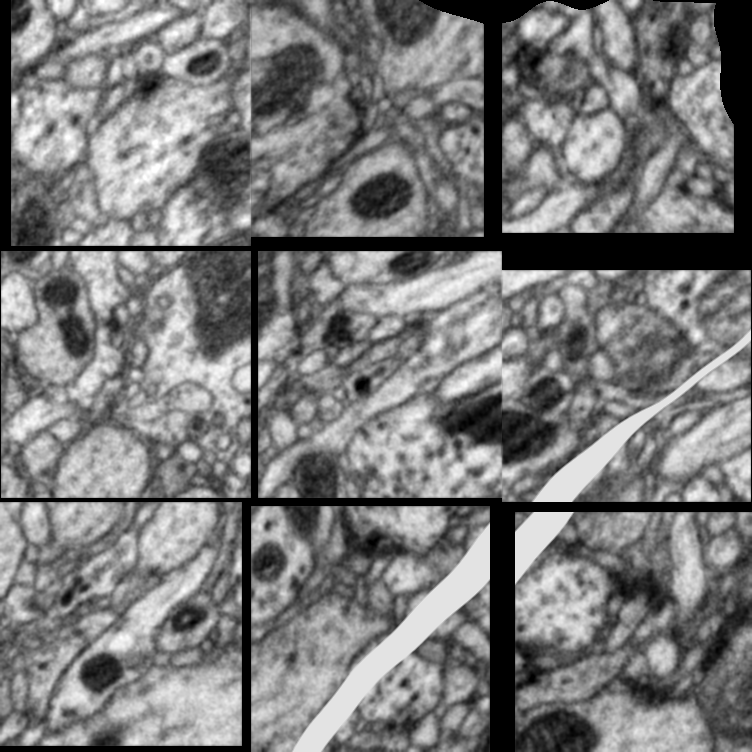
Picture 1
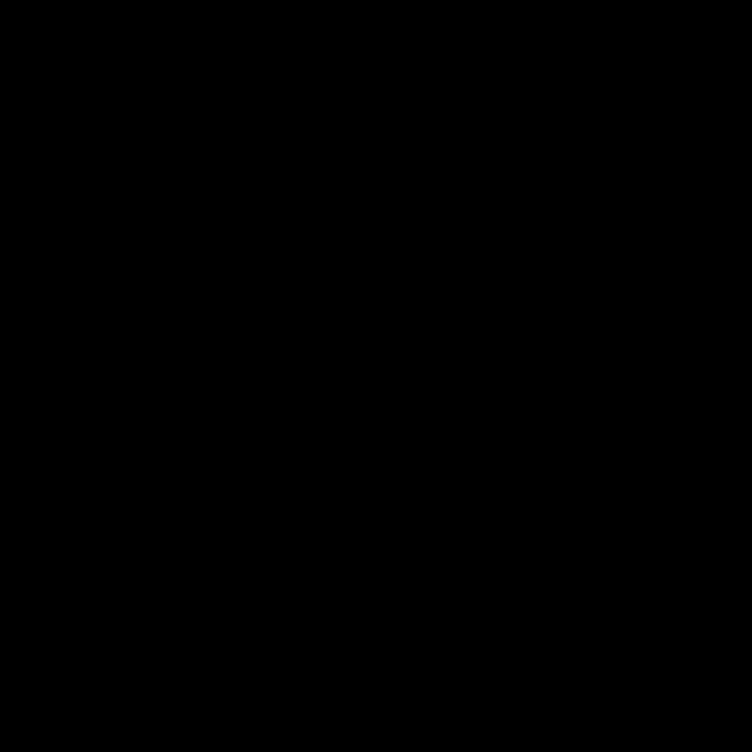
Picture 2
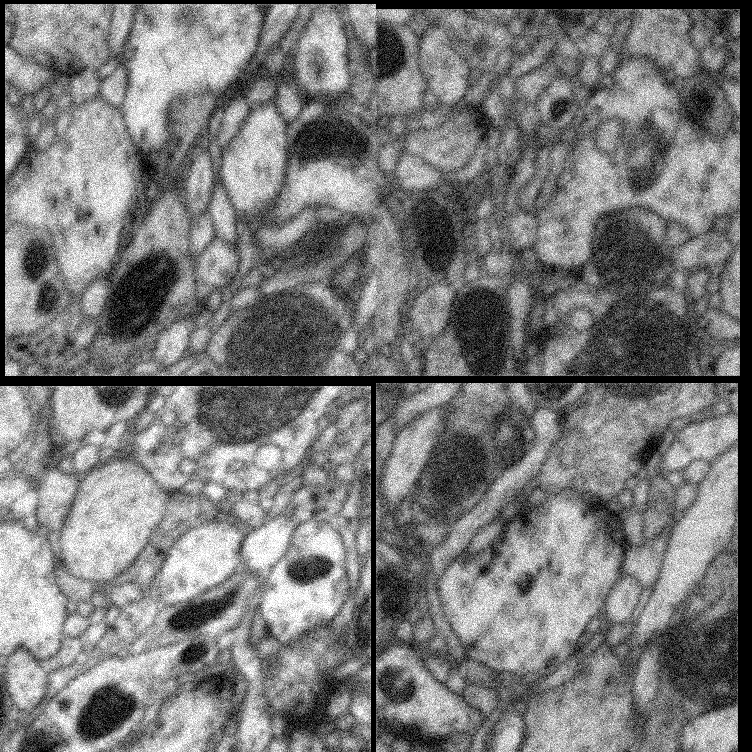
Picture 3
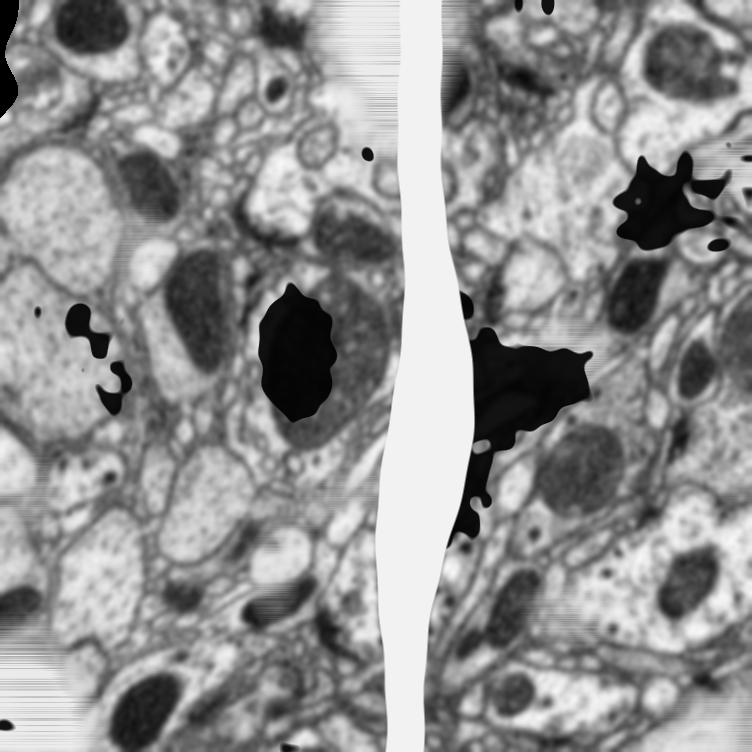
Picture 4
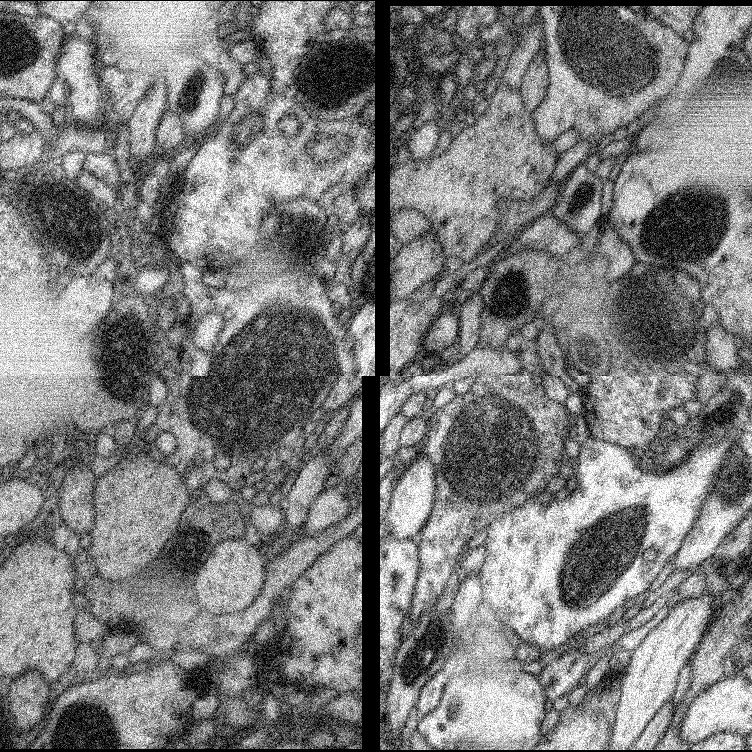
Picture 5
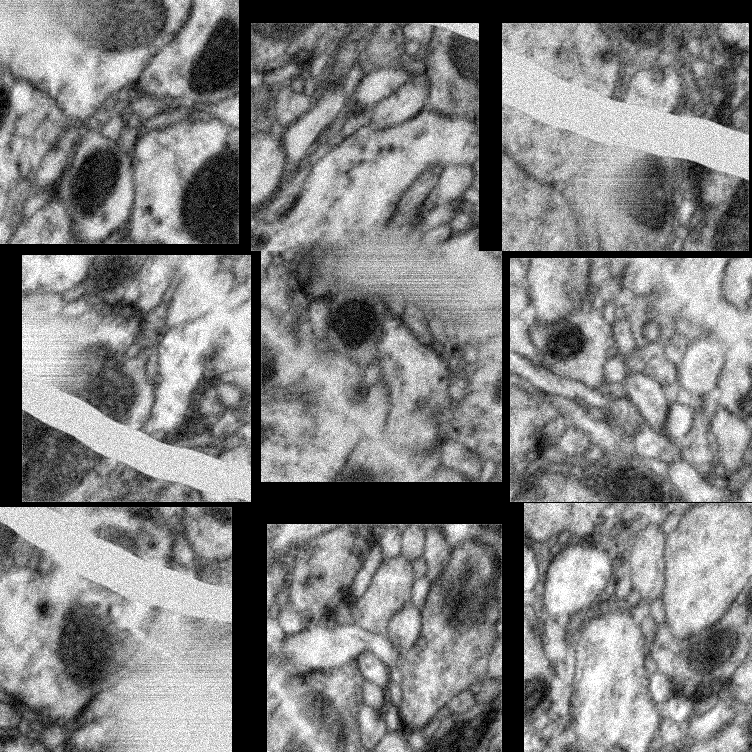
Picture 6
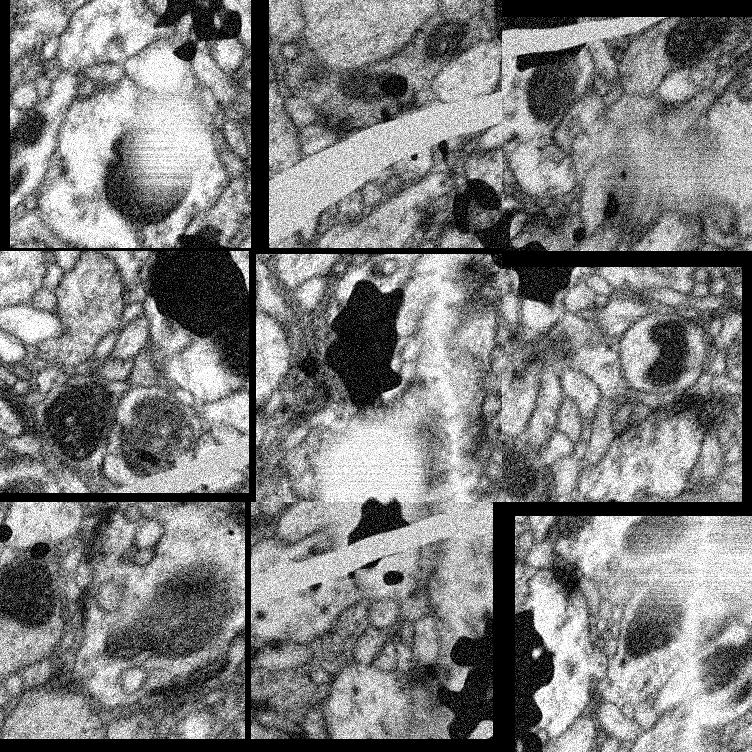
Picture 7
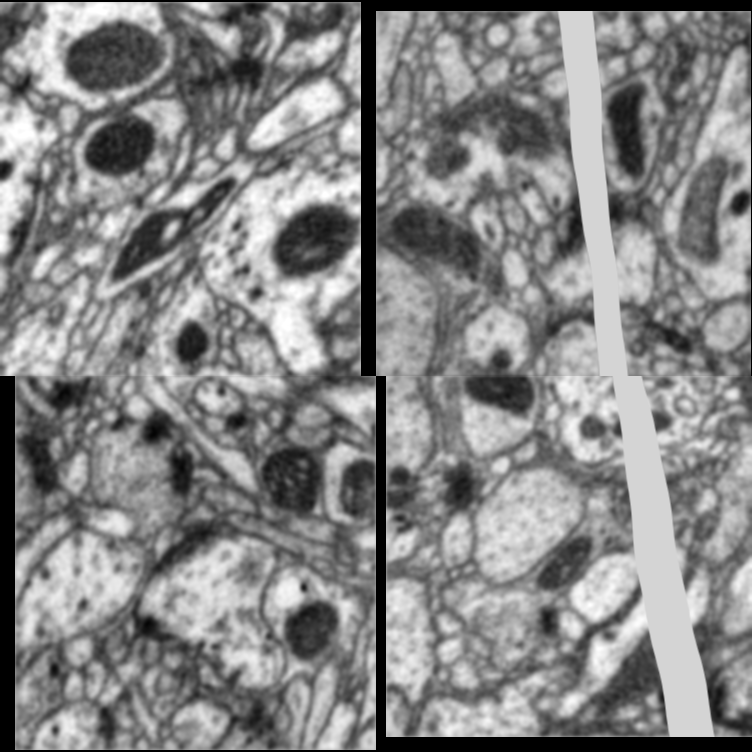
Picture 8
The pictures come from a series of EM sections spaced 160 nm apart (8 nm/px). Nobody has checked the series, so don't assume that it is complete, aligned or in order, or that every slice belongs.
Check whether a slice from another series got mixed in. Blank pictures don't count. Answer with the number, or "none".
none

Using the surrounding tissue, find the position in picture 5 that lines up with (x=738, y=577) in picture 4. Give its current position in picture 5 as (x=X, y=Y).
(x=657, y=546)

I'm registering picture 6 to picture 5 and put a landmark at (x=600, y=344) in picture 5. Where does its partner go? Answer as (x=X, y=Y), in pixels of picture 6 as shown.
(x=412, y=629)

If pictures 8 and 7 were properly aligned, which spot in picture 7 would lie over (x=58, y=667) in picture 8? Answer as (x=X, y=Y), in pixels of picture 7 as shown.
(x=348, y=629)

